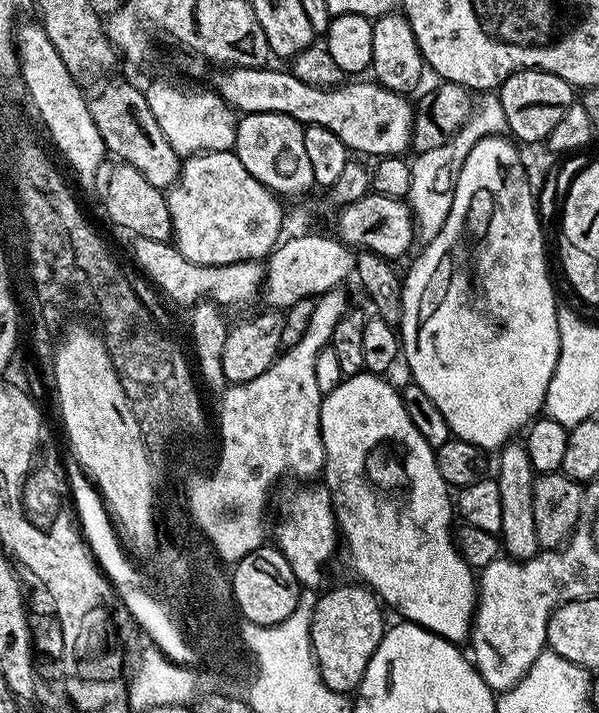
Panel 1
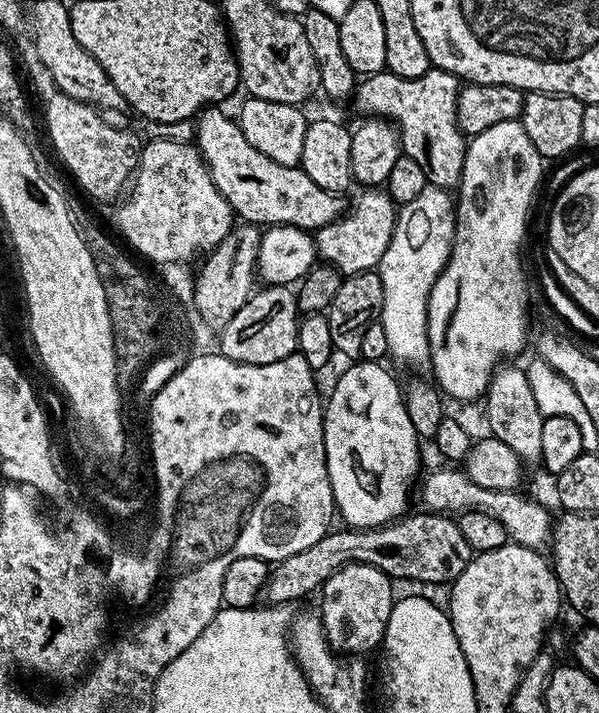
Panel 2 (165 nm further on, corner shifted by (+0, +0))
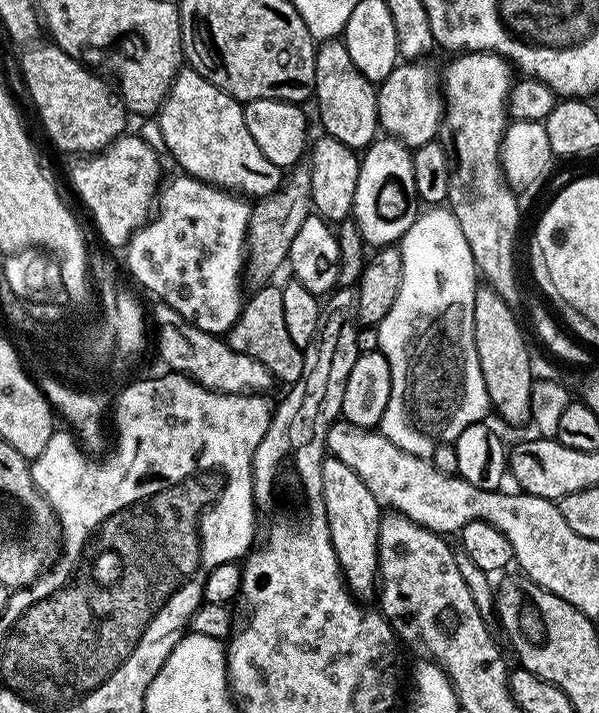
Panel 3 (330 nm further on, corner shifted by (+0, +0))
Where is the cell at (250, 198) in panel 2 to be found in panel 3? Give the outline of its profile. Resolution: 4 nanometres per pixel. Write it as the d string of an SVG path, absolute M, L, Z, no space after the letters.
M181 67L158 113L160 136L181 173L245 198L269 196L280 187L282 169L274 166L246 130L244 104L214 86L193 68Z

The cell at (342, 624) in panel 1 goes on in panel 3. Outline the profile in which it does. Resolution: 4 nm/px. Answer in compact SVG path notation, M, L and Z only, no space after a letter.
M331 454L325 455L322 462L322 498L326 502L330 542L334 542L334 554L340 563L340 573L344 576L348 591L361 601L368 602L378 592L378 534L382 507L358 474Z

